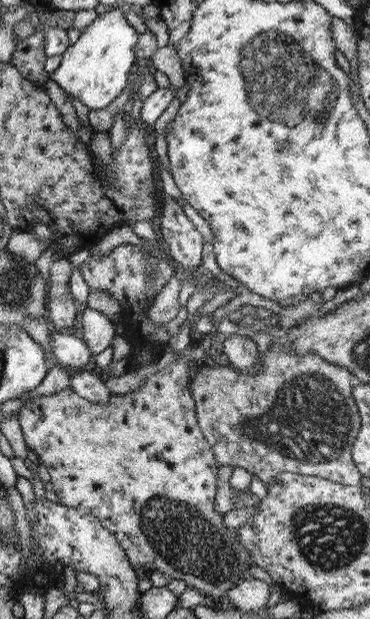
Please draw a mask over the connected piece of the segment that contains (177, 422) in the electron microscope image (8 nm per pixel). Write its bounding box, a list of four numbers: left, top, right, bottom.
[16,355,254,603]

